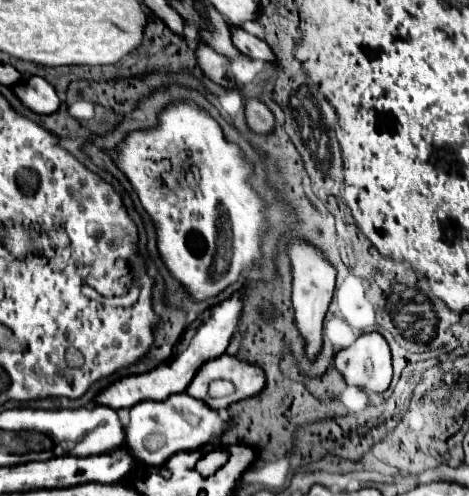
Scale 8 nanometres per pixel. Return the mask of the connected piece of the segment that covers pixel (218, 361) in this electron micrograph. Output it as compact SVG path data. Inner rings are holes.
M221 354L219 358L209 360L199 368L193 382L187 386L187 394L207 404L213 404L213 408L221 410L237 400L245 400L245 396L255 396L257 392L261 392L261 388L265 388L265 372L261 372L257 364L243 362L237 356ZM221 378L231 380L237 390L225 398L211 398L209 384Z

